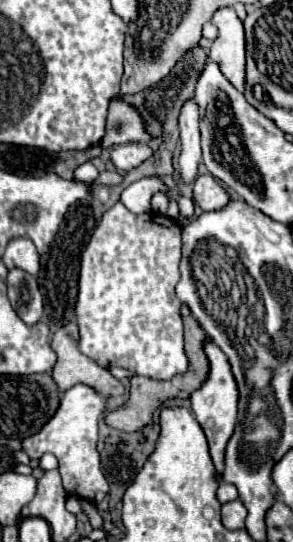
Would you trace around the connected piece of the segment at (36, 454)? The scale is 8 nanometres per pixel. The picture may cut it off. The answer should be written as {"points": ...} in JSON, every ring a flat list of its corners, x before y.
{"points":[[75,385,61,395,61,403,55,415,41,427,41,431,33,437,23,439,23,451,31,461,37,461,43,453,53,453,59,461,59,473,63,475,63,487,69,495,87,499,91,503,99,503,105,499,109,485,99,467,97,453,97,421,105,411,105,397,97,395,87,385]]}

